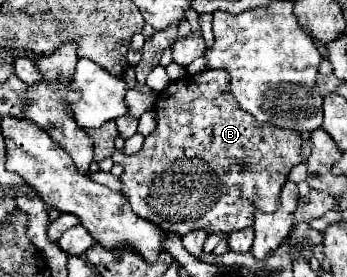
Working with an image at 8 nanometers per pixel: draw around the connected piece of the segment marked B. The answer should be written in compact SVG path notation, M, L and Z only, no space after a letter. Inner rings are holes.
M206 69L198 75L186 75L168 85L154 103L156 129L144 139L138 153L112 153L112 161L124 167L120 177L122 193L128 197L132 211L146 221L152 221L166 233L186 235L194 229L206 233L232 233L252 227L254 211L276 211L280 189L292 167L304 159L300 155L302 137L290 129L264 125L250 113L244 113L228 89L228 73Z

